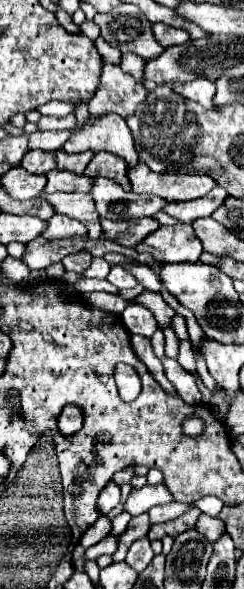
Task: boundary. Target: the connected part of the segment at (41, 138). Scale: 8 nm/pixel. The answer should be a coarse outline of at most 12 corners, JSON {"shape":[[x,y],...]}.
{"shape":[[76,130],[34,132],[28,148],[56,152]]}

